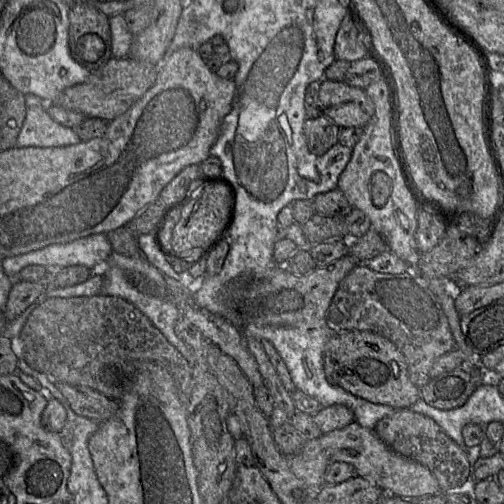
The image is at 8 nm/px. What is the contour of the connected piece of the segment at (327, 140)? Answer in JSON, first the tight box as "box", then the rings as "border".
{"box":[303,115,341,155],"border":[[[325,115],[316,119],[306,119],[303,132],[307,141],[308,150],[316,155],[325,154],[332,146],[338,143],[341,127]]]}

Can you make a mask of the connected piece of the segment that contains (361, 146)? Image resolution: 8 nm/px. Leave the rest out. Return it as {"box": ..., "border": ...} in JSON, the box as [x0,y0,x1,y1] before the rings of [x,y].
{"box":[337,78,421,269],"border":[[[381,78],[364,90],[374,103],[375,112],[339,176],[337,188],[354,209],[361,210],[368,216],[371,229],[385,238],[390,251],[414,269],[421,256],[415,239],[418,207],[403,183],[393,154],[387,86]]]}

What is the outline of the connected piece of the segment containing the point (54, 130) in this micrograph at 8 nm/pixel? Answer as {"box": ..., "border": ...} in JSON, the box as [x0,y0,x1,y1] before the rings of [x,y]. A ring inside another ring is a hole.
{"box":[16,94,81,147],"border":[[[32,94],[25,95],[25,99],[27,114],[16,147],[62,147],[81,142],[73,128],[51,118],[45,101]]]}

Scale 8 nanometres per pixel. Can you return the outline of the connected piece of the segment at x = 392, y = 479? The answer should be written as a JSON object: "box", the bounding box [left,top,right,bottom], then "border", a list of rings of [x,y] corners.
{"box":[319,422,442,498],"border":[[[356,422],[322,434],[319,438],[331,461],[346,462],[353,465],[358,476],[367,479],[384,490],[402,498],[433,496],[442,492],[435,476],[424,465],[406,458],[390,449],[374,432]]]}

